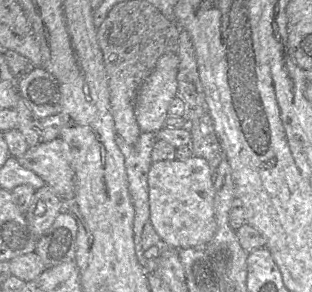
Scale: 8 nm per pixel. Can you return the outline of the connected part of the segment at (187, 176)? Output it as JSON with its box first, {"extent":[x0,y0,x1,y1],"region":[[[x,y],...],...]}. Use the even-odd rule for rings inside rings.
{"extent":[148,155,214,249],"region":[[[192,155],[186,160],[153,162],[148,174],[149,221],[161,239],[161,246],[175,249],[204,247],[214,236],[213,172],[207,161]]]}

